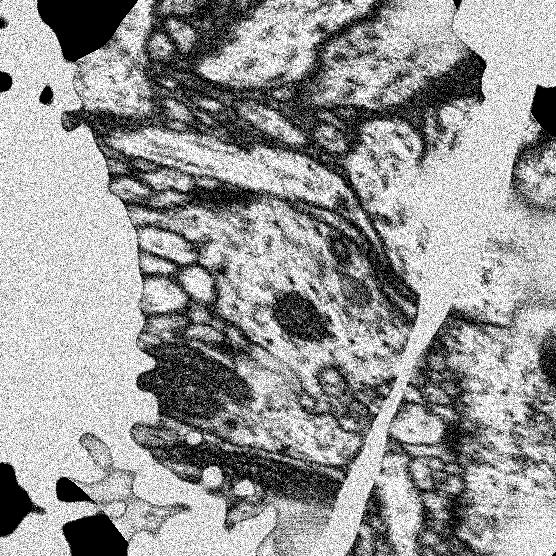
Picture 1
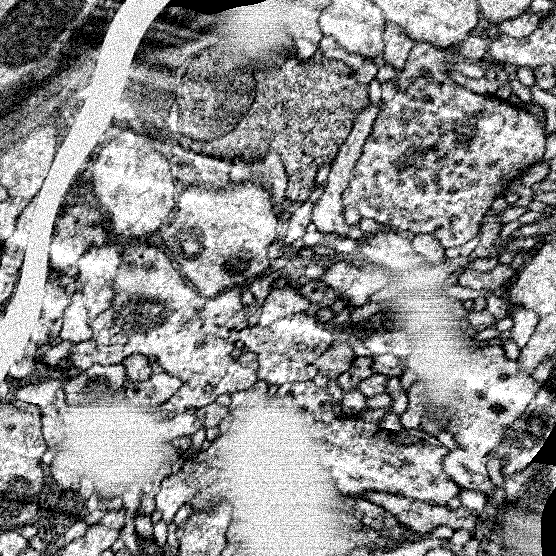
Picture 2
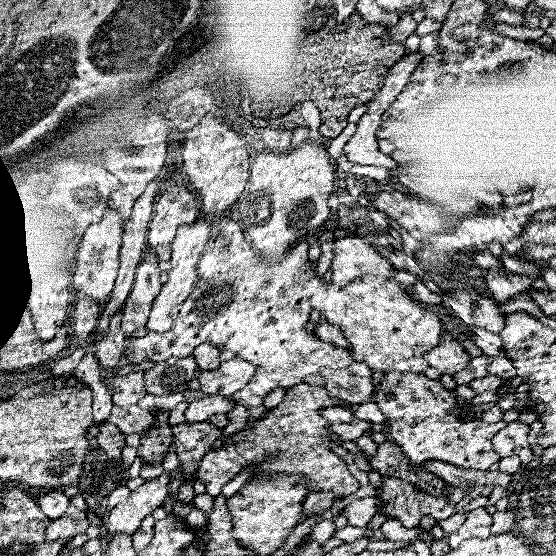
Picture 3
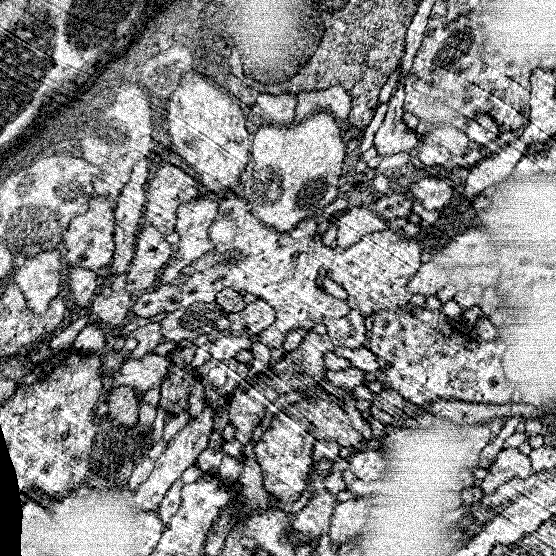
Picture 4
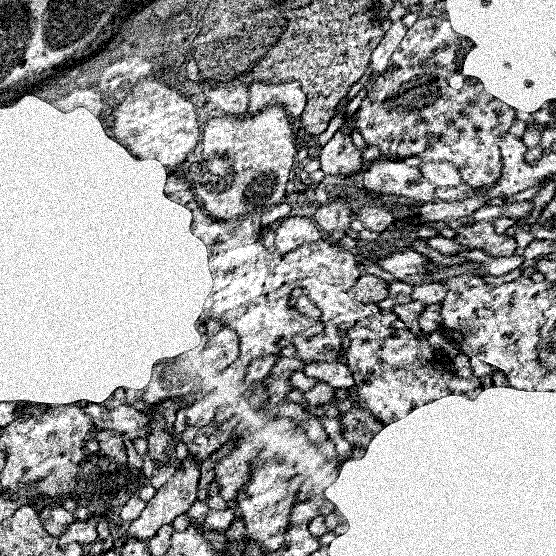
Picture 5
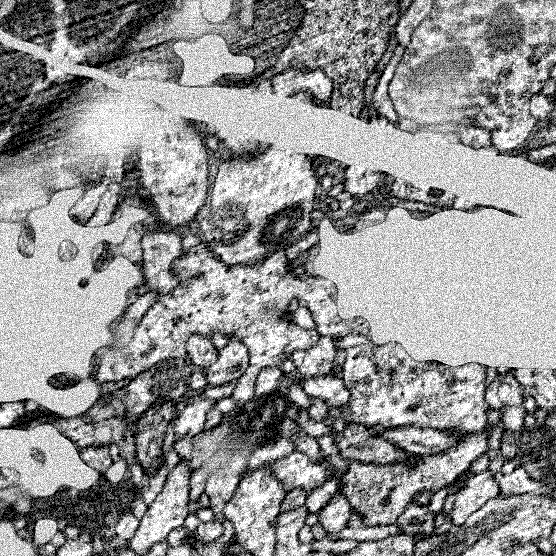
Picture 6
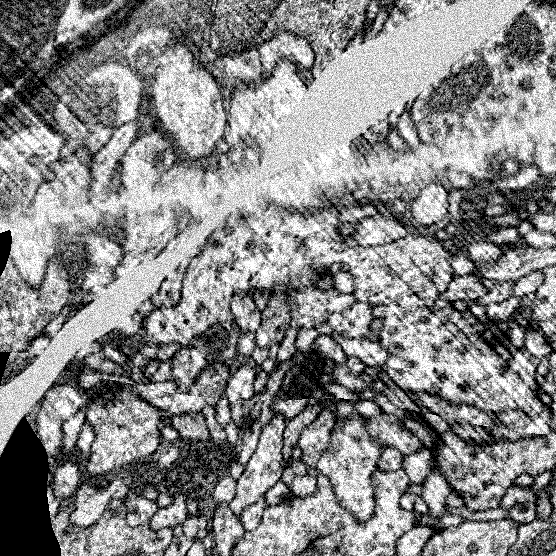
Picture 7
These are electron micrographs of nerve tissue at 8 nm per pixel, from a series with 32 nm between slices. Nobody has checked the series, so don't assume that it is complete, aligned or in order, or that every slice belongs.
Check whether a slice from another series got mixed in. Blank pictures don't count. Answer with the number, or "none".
1

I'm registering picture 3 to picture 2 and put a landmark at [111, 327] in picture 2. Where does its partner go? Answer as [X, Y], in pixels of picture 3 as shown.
[188, 316]

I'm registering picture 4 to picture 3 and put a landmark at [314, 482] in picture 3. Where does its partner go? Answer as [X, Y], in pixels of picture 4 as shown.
[320, 433]

